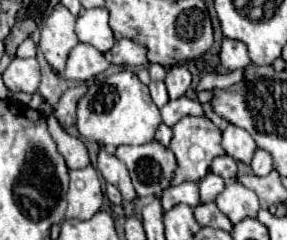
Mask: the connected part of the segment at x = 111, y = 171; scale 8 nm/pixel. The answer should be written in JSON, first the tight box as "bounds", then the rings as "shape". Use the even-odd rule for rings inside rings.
{"bounds":[96,148,136,202],"shape":[[[102,148],[98,154],[98,166],[96,168],[100,170],[100,174],[106,182],[114,184],[120,190],[120,194],[126,202],[132,202],[136,198],[136,190],[132,190],[132,182],[128,178],[126,166],[114,154],[108,154]]]}

